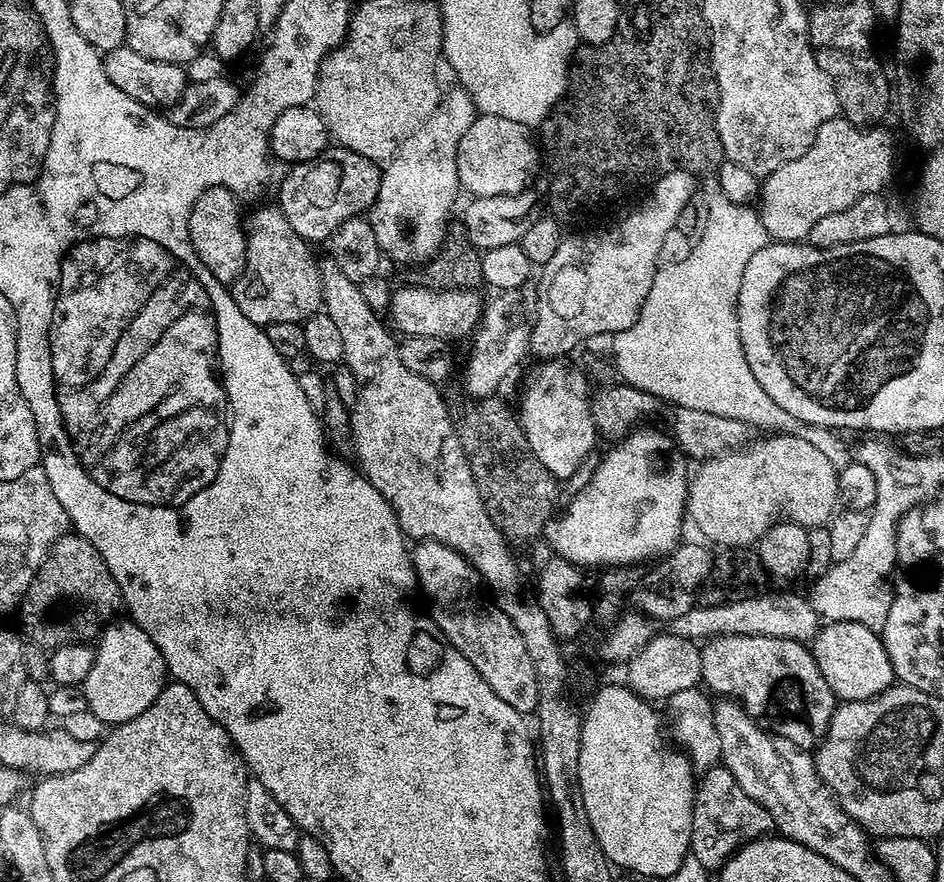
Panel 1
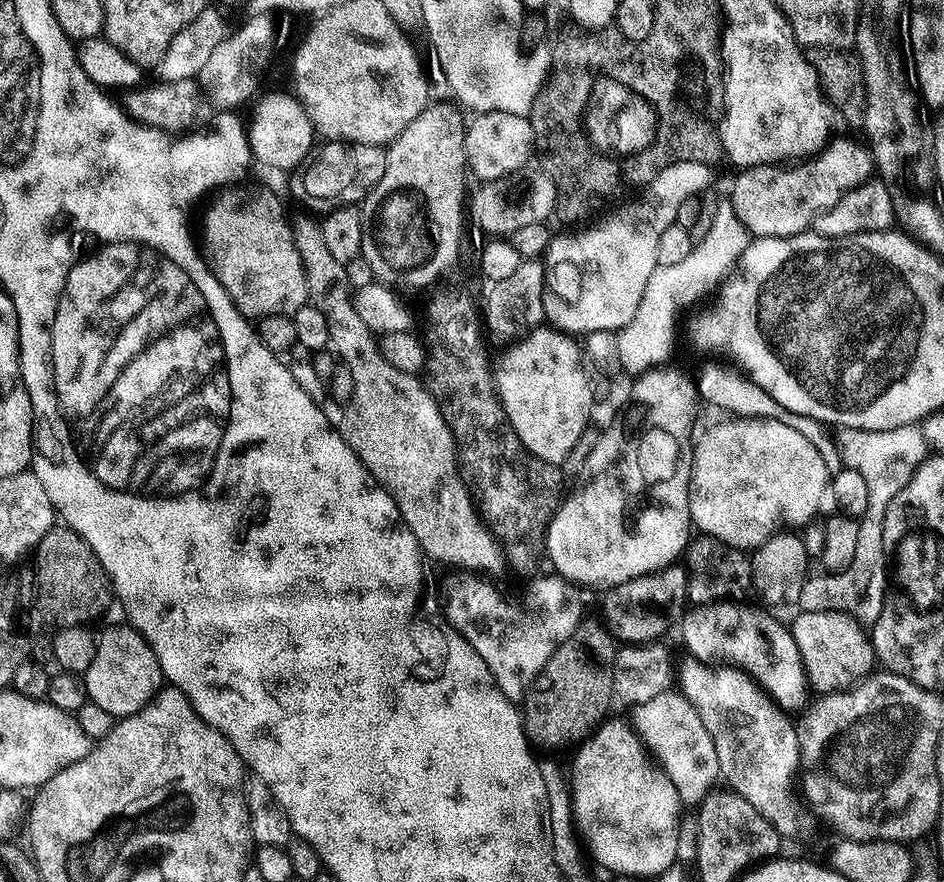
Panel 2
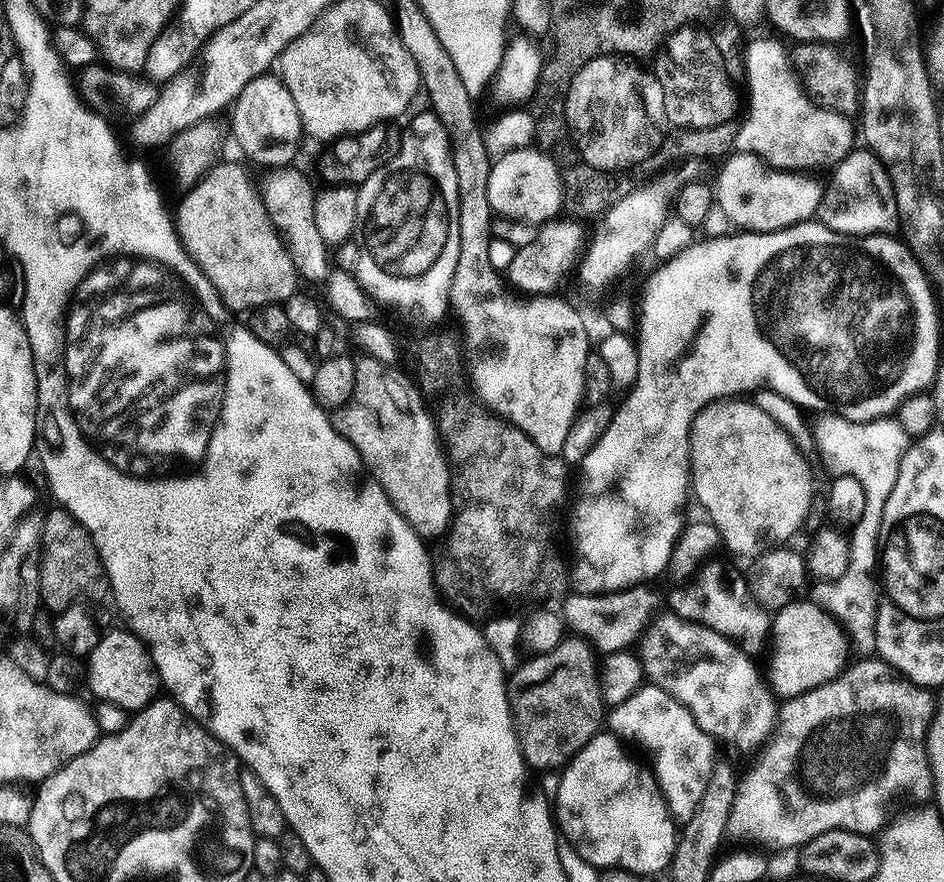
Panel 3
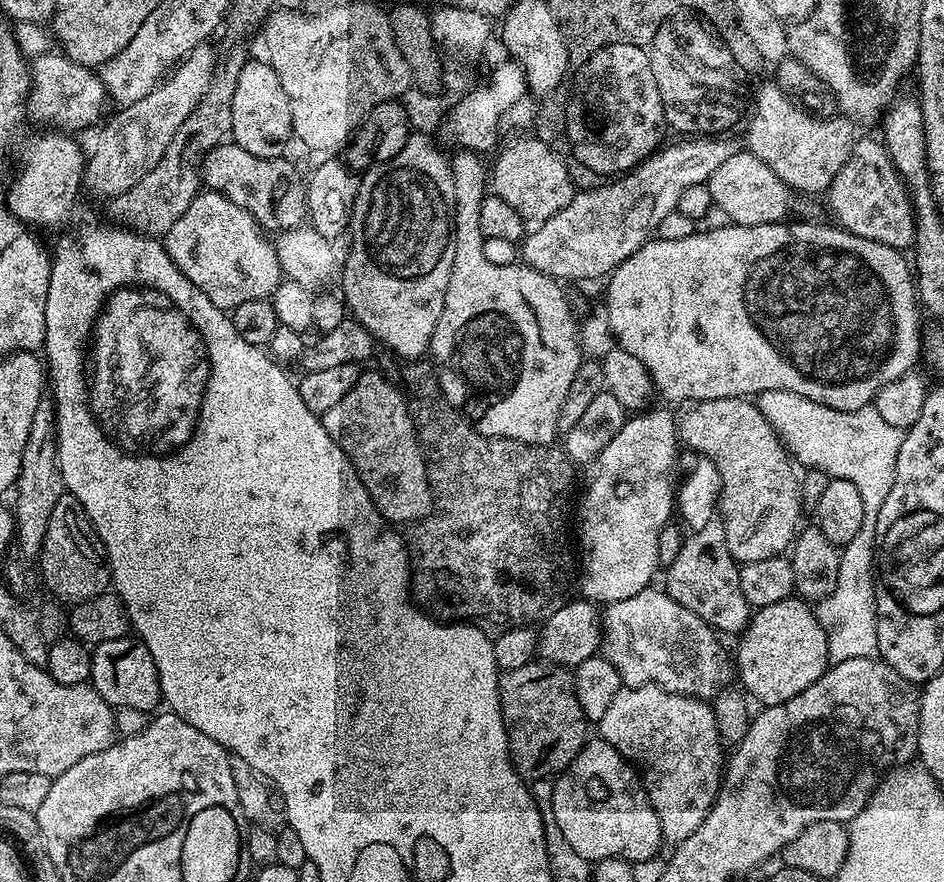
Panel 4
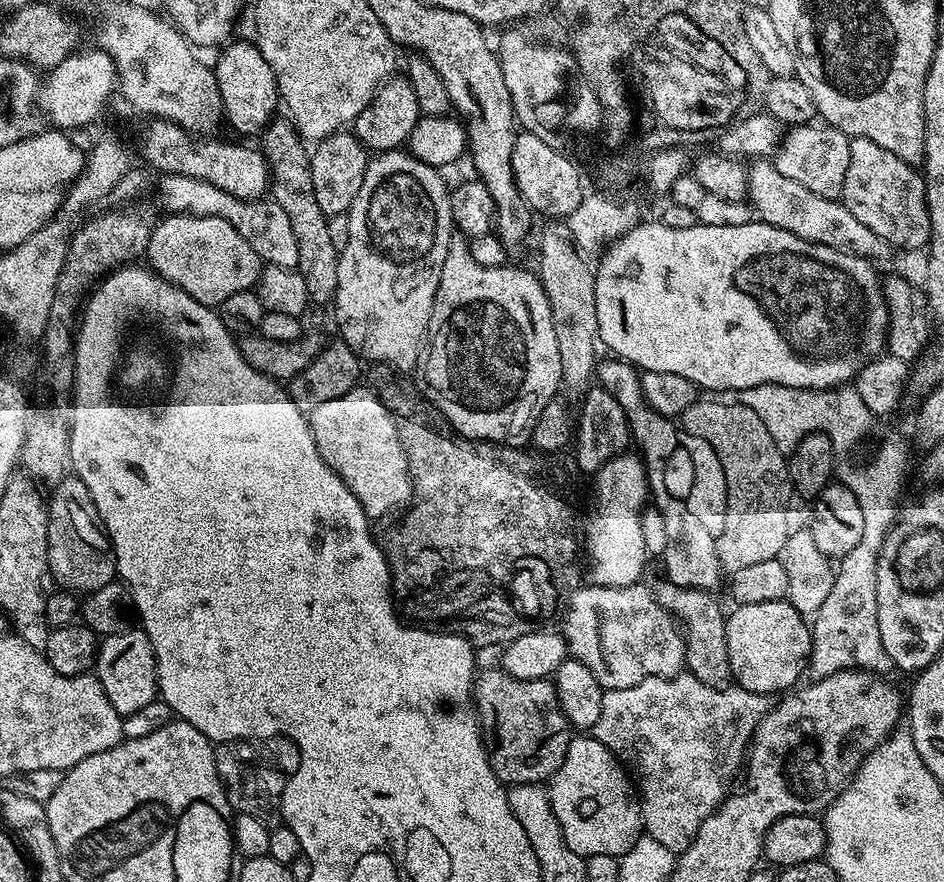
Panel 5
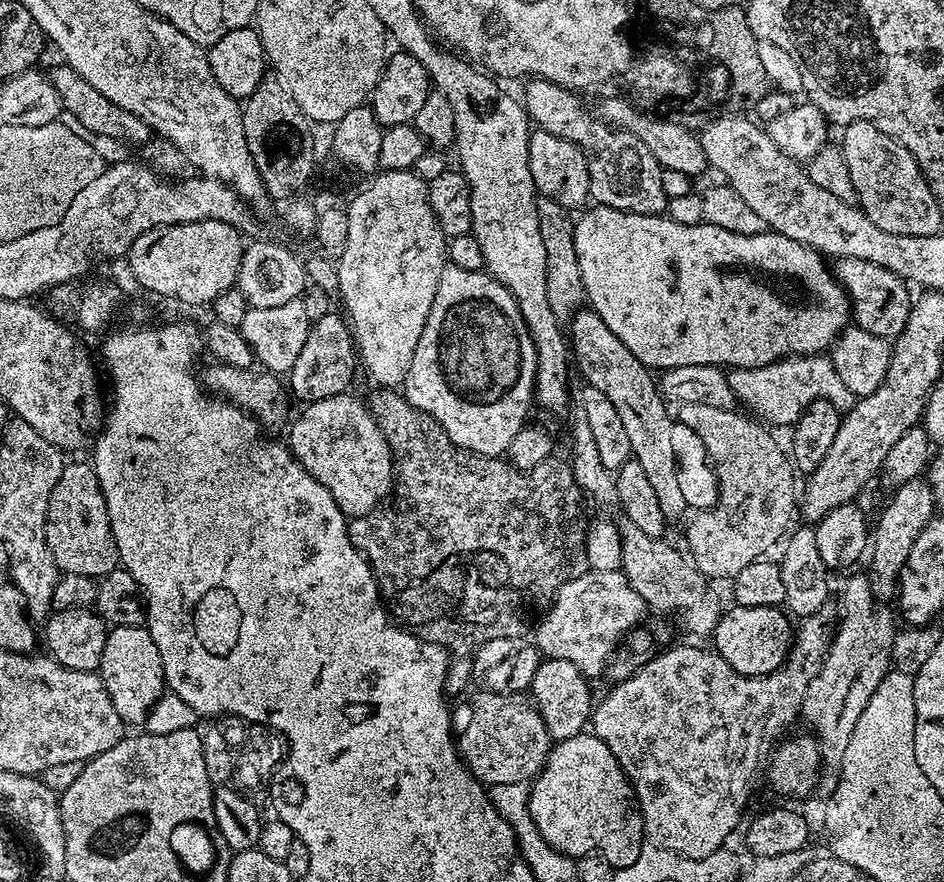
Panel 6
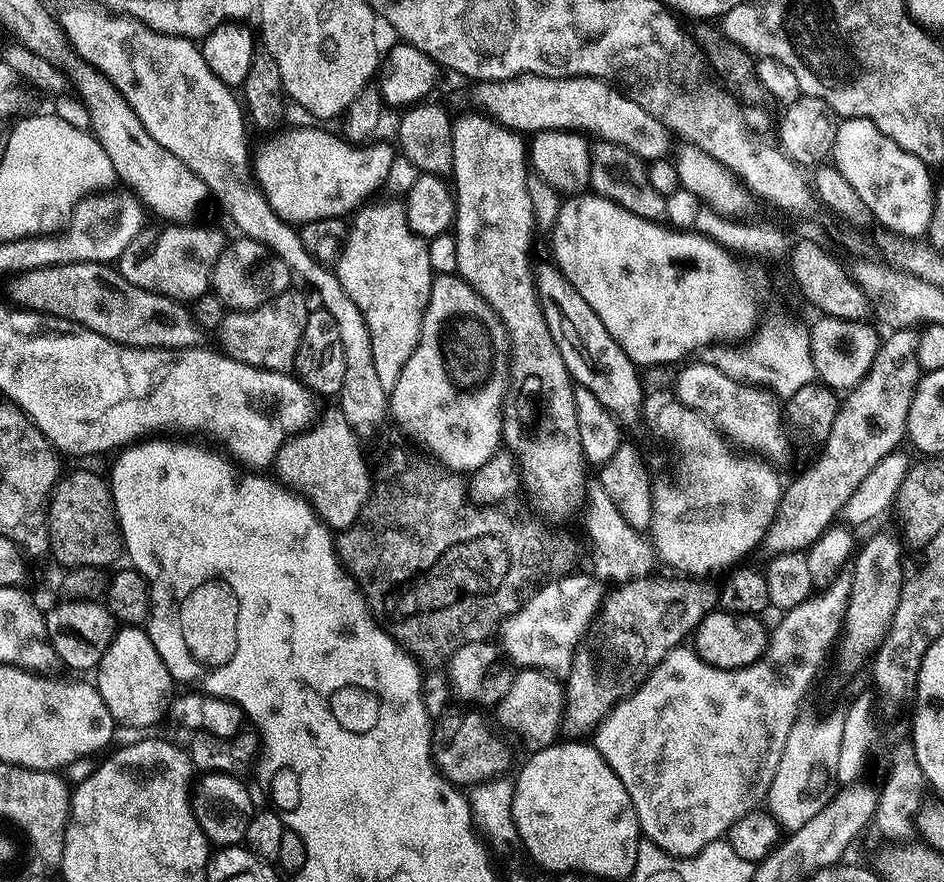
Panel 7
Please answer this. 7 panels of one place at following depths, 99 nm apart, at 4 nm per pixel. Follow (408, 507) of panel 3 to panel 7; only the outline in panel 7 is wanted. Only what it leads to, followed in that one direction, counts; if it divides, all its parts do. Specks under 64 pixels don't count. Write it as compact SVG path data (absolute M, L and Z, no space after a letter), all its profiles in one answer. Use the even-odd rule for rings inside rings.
M332 406L323 412L324 409L315 423L292 436L278 450L275 475L285 488L303 496L329 529L343 530L356 523L362 506L372 493L374 476L370 468L368 472L368 464L364 461L361 437L349 426L339 407Z

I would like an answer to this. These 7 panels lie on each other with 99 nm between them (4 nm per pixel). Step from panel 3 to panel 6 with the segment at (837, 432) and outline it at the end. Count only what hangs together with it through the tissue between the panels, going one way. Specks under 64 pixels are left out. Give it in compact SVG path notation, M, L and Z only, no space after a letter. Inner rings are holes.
M828 354L815 356L789 356L767 364L761 368L737 368L730 379L738 389L738 400L742 405L753 408L761 421L772 424L795 425L796 419L812 405L815 400L828 400L835 408L847 410L852 407L854 397L850 390L838 378ZM867 575L852 576L841 586L840 612L838 608L838 623L834 628L832 642L800 707L802 720L812 727L811 735L820 747L822 767L818 788L824 794L830 794L836 789L842 754L846 754L846 746L850 746L850 734L854 734L854 726L858 726L858 718L862 718L862 710L866 710L870 694L878 690L878 682L882 682L884 675L890 671L894 632L893 629L884 628L876 613L876 605L878 600L872 593Z

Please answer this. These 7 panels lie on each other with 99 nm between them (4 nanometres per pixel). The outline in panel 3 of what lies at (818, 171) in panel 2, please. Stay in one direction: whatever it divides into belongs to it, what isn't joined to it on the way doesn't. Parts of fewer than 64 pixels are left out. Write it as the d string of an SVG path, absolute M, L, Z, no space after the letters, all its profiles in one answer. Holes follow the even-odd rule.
M733 151L724 162L714 179L715 207L730 223L737 224L737 229L746 232L777 232L811 221L819 213L825 185L821 181L819 184L815 175L771 168L753 152Z

